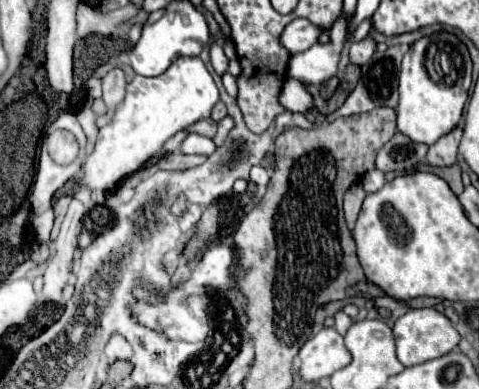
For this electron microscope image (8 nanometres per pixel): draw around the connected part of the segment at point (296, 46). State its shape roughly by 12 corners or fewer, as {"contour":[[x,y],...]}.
{"contour":[[309,19],[285,27],[281,43],[291,55],[315,45],[325,27]]}

